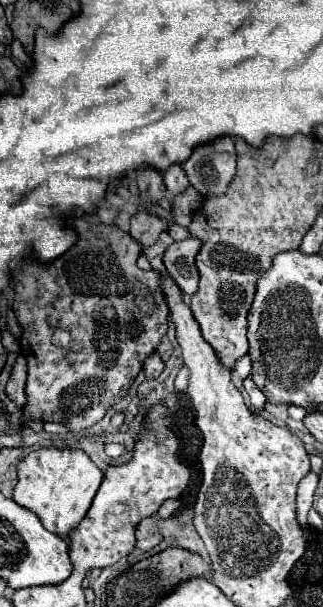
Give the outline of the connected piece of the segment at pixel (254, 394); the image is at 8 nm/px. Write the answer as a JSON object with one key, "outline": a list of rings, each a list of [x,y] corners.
{"outline":[[[245,379],[243,385],[245,385],[245,389],[247,389],[249,397],[251,397],[251,403],[253,403],[257,409],[263,409],[265,403],[267,403],[267,397],[263,395],[263,391],[257,389],[257,385],[255,385],[251,379]]]}

